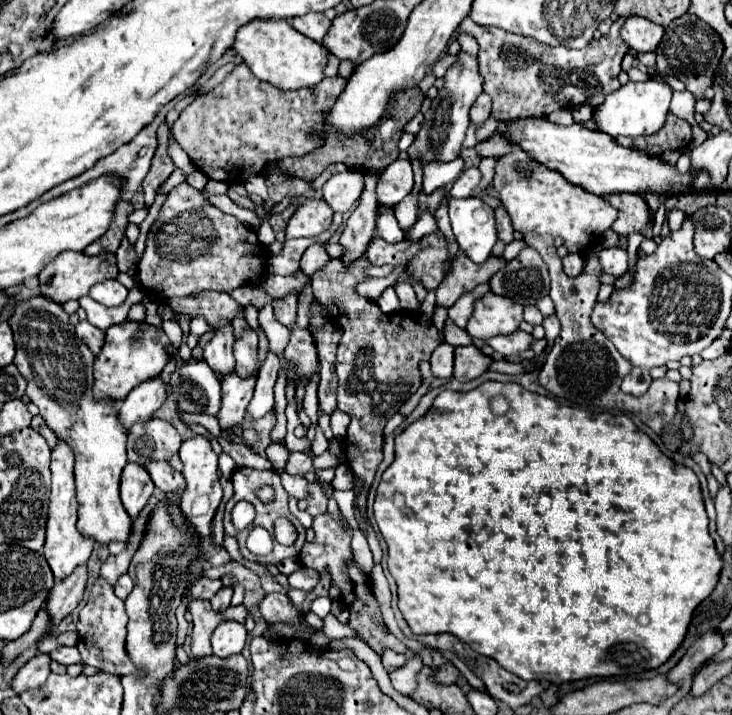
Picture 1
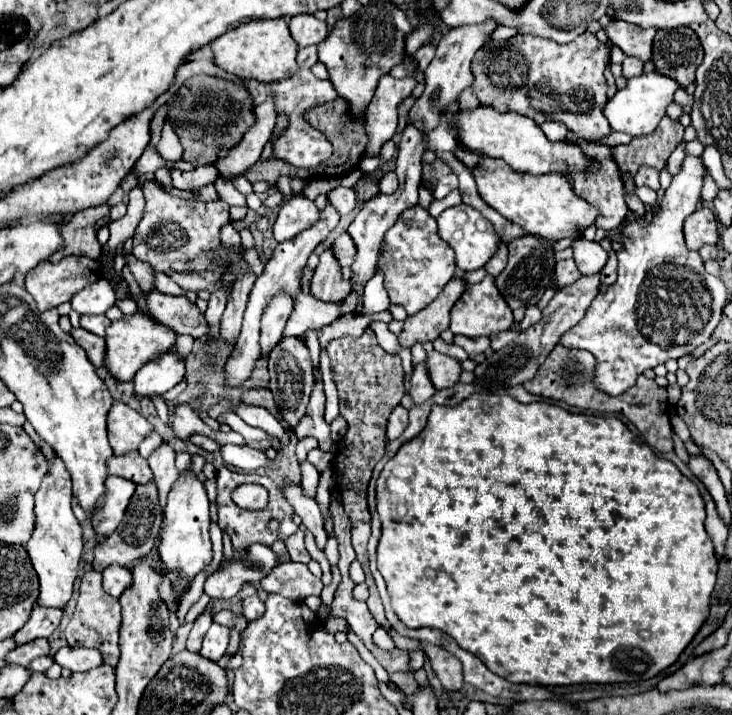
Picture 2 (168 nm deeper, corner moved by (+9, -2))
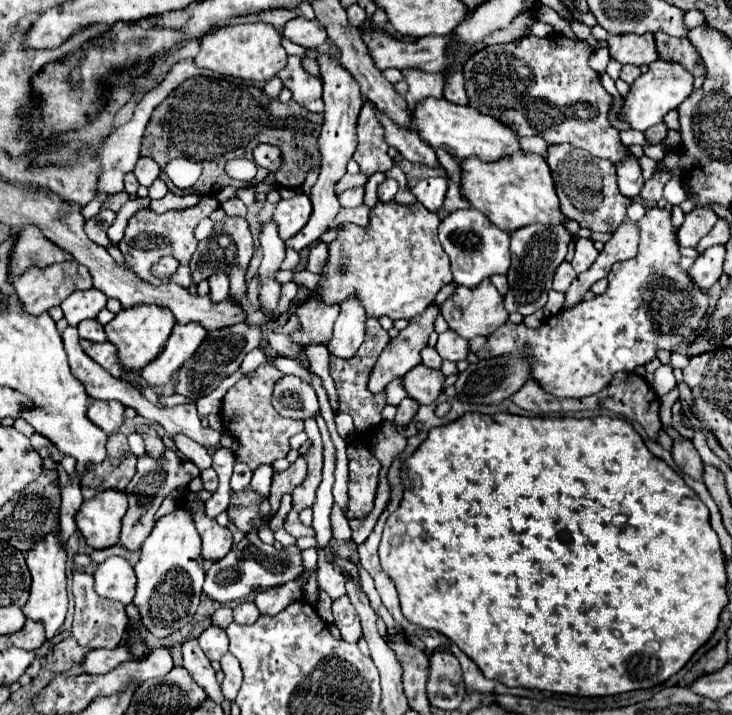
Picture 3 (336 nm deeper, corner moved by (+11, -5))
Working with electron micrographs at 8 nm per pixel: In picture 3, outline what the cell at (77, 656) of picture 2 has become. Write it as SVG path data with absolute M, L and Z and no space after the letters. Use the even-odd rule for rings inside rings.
M117 646L113 650L97 648L97 650L89 652L89 656L85 658L83 668L89 674L105 674L105 672L111 672L113 668L117 668L119 664L129 662L129 660L133 660L133 656L131 656L127 646Z

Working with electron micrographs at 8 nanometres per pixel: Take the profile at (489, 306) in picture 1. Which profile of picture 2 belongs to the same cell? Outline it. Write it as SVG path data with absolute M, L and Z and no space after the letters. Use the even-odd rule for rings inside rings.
M487 275L481 283L469 285L451 309L451 331L455 335L481 337L505 331L513 325L511 307L499 297L493 279Z

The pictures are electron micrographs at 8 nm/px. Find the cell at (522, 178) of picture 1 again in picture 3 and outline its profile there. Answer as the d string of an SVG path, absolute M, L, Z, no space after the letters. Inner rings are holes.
M523 150L495 162L483 162L475 156L461 160L461 196L505 232L525 224L561 224L565 220L545 158Z

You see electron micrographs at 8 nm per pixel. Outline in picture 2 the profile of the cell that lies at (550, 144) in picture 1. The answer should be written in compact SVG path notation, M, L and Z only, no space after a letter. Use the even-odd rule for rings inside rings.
M479 107L471 113L457 113L457 135L463 147L477 151L481 155L497 157L509 163L515 171L529 175L545 173L599 173L599 163L587 157L579 145L571 141L549 141L541 127L519 113L499 113L491 107Z

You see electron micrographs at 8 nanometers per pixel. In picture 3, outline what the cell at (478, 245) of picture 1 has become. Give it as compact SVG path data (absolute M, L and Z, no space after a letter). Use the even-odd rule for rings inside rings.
M475 208L457 210L453 216L447 216L439 224L439 242L451 258L451 270L457 284L475 288L485 278L509 272L509 232L499 230L483 212L477 212Z

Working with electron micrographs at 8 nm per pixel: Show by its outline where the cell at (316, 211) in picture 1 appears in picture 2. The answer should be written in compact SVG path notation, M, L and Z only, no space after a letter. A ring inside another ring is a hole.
M295 195L281 207L277 221L273 225L273 235L279 243L289 241L301 231L313 227L317 221L319 221L319 209L315 207L315 203L303 195Z

